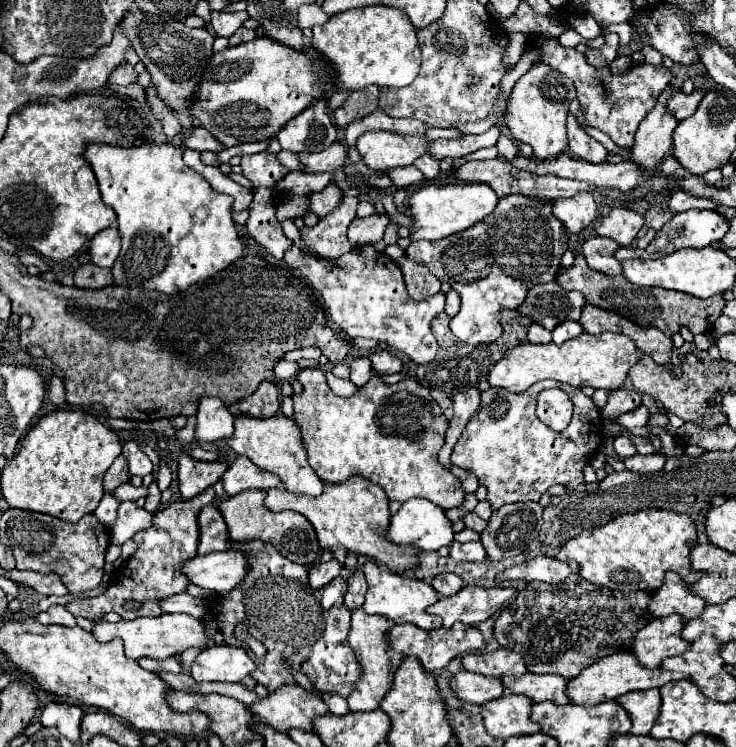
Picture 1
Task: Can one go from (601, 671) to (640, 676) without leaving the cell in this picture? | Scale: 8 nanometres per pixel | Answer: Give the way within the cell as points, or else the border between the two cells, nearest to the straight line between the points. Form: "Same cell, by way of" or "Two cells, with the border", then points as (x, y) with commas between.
Same cell, by way of (617, 665)

